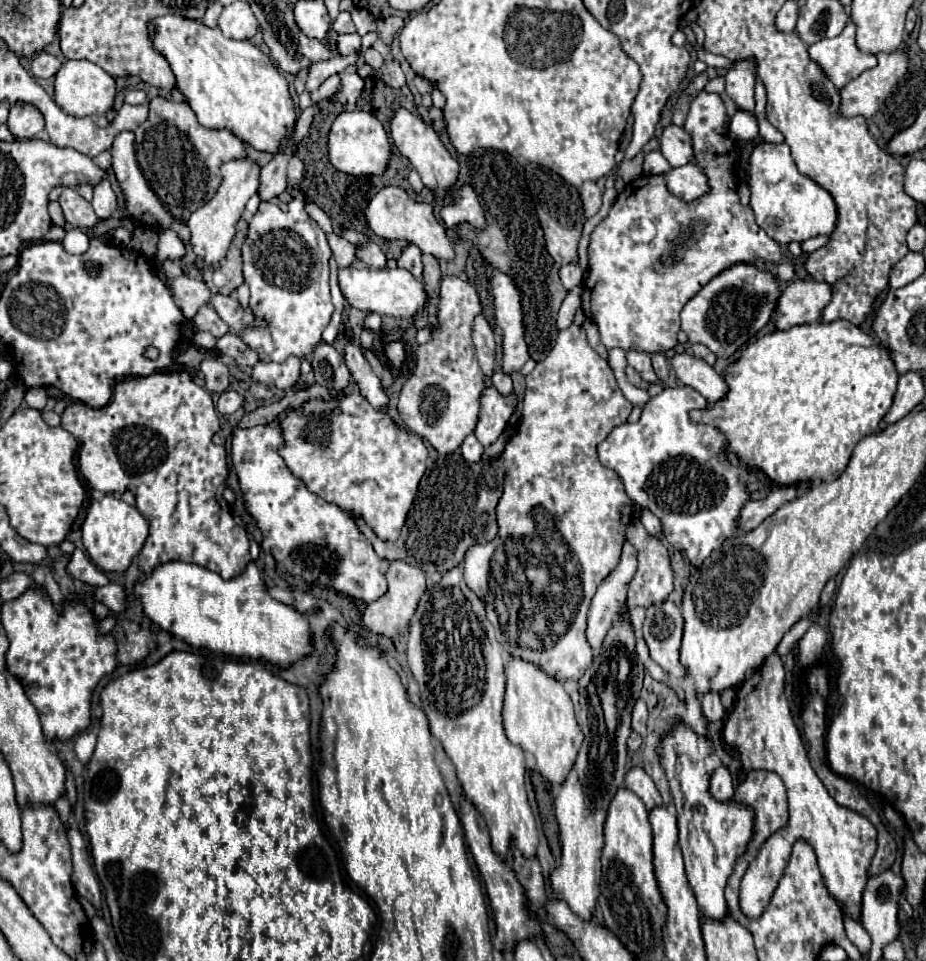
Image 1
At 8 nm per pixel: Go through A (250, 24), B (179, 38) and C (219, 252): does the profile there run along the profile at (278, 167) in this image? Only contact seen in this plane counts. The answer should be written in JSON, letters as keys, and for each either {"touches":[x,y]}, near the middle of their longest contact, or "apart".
{"A":"apart","B":{"touches":[282,149]},"C":{"touches":[258,181]}}

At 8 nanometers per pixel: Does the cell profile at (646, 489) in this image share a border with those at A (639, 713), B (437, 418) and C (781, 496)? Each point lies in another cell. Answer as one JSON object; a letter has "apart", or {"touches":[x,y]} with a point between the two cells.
{"A":"apart","B":"apart","C":{"touches":[738,515]}}

